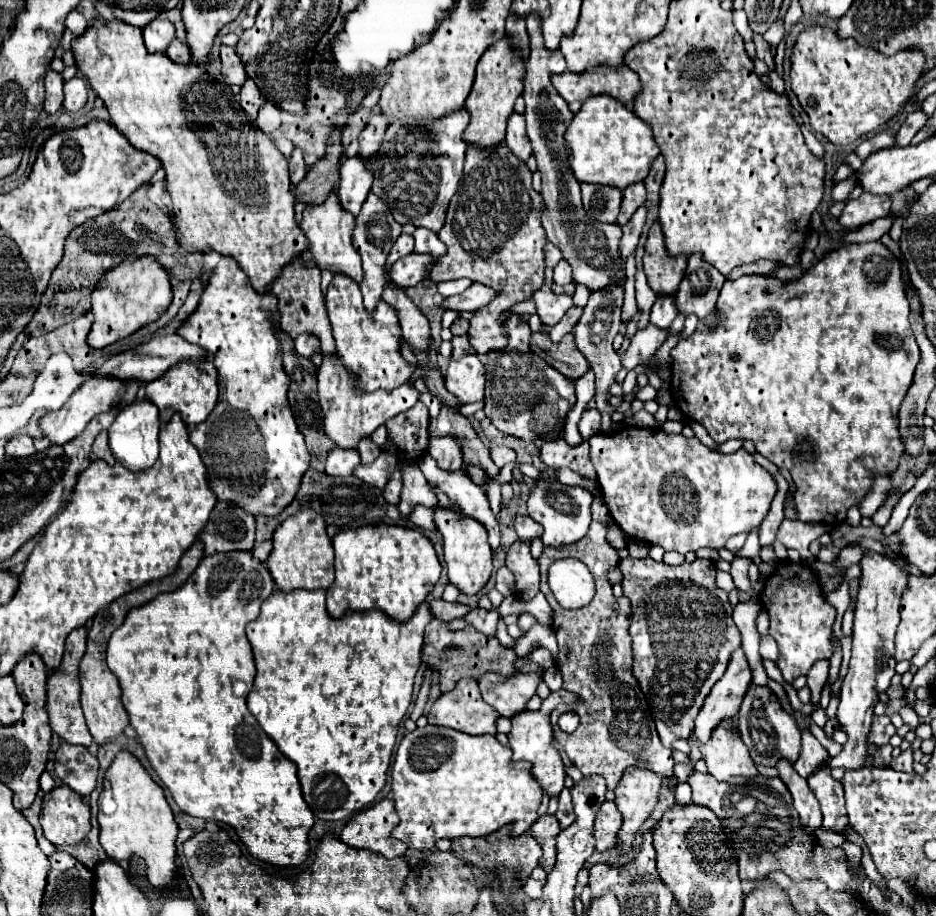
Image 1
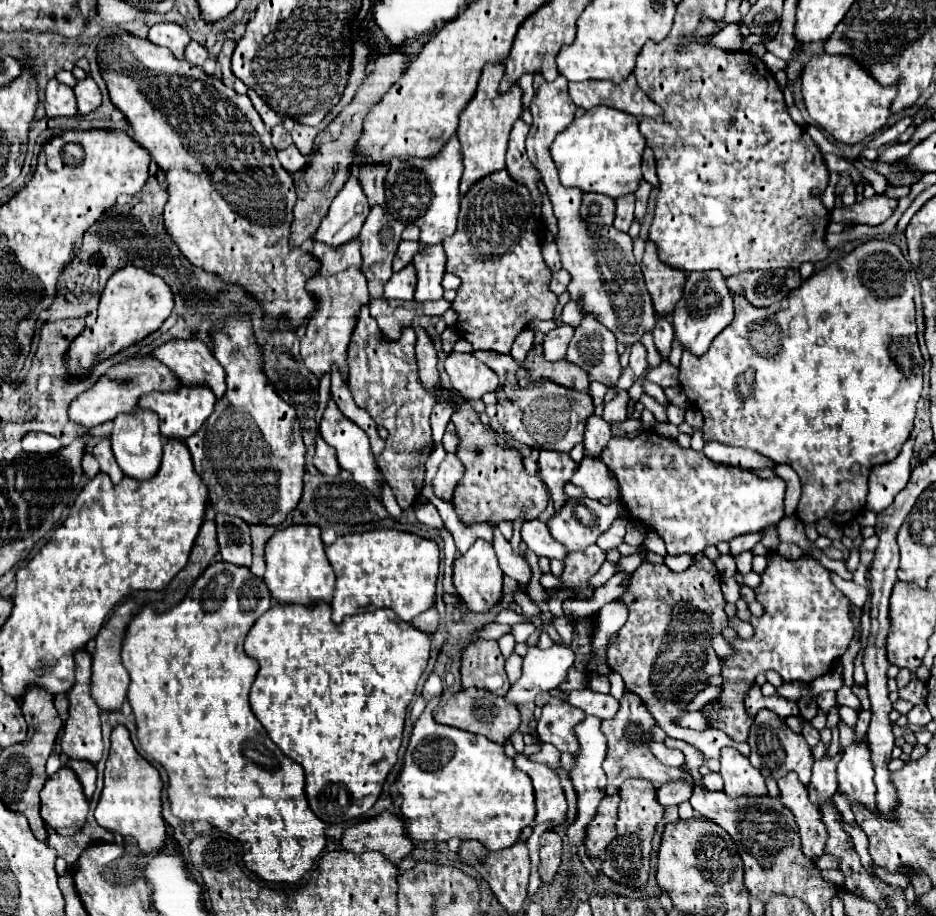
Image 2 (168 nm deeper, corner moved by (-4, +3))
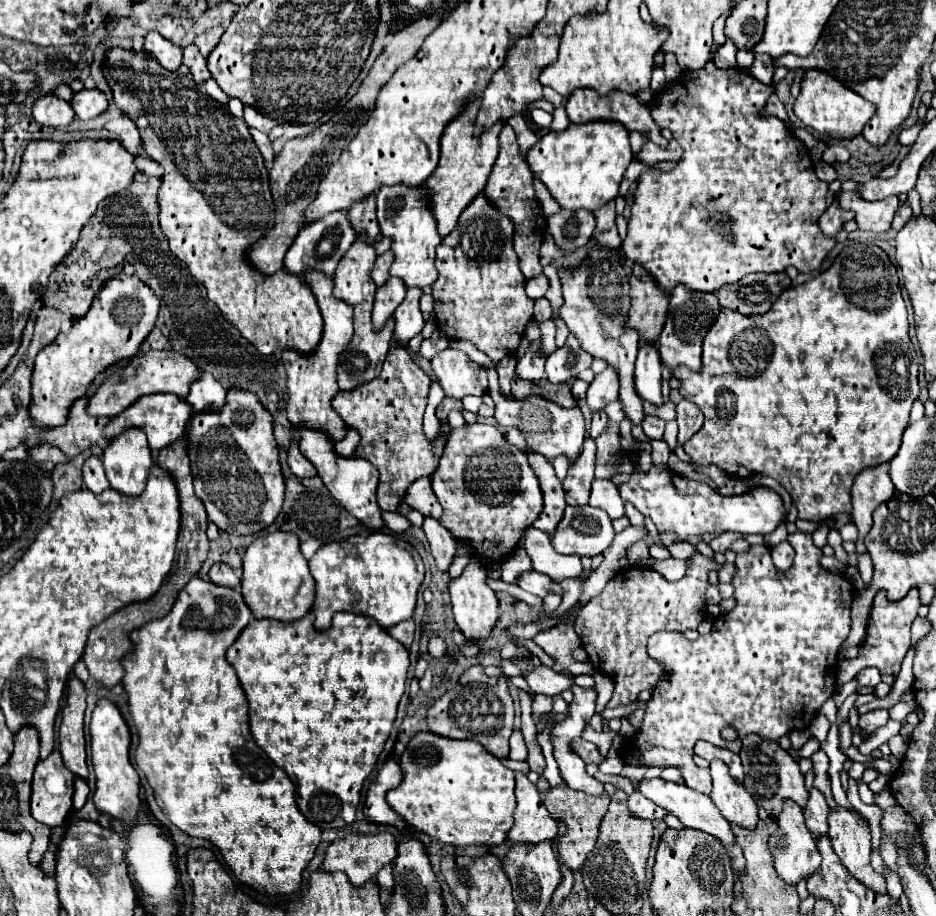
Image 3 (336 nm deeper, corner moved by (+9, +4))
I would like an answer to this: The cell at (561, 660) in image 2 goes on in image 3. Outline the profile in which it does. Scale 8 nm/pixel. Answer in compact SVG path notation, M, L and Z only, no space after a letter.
M545 665L533 669L531 673L525 675L531 691L535 693L543 693L543 695L549 695L549 697L555 697L559 695L561 691L565 689L571 689L573 685L573 679L567 677L565 673L557 673Z

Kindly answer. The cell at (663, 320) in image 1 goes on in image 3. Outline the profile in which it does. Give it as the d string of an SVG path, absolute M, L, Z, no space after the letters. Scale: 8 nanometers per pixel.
M643 341L639 345L639 355L635 361L635 391L641 399L653 403L655 407L663 405L661 371L663 367L661 367L655 345Z

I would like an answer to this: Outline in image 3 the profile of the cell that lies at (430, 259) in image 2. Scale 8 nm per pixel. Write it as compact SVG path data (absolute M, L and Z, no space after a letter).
M407 289L407 297L405 301L397 307L395 311L395 329L393 329L393 345L405 347L417 333L423 331L423 317L419 311L419 297L421 297L421 289Z

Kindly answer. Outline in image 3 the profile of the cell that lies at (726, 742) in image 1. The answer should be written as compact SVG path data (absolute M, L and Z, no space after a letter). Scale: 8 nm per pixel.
M715 759L711 761L711 777L713 777L713 791L711 801L715 807L719 807L721 815L743 829L755 829L757 827L757 805L753 797L747 793L747 789L731 779L729 767Z

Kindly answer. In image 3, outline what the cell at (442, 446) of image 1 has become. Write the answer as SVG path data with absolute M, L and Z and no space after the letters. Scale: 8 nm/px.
M419 479L415 483L409 485L407 495L405 495L405 503L413 509L417 509L423 517L433 517L439 519L441 517L441 505L431 489L431 481L429 479Z

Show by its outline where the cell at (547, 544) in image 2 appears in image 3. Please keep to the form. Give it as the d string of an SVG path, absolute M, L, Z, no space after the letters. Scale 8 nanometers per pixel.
M533 527L525 529L519 545L527 549L527 553L535 565L535 571L549 575L553 581L583 577L581 559L575 555L555 553L551 539L545 533L541 533L539 529L533 529Z

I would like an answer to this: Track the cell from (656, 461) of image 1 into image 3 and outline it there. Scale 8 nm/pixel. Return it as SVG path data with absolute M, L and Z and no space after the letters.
M651 467L651 469L653 471L645 475L635 471L631 475L631 481L621 485L619 491L623 501L631 501L643 515L651 517L659 533L677 533L683 539L699 537L707 533L715 535L723 531L767 535L767 533L773 533L785 521L783 499L771 489L759 487L743 495L723 497L721 493L713 491L705 483L679 477L667 469L657 469L657 467Z

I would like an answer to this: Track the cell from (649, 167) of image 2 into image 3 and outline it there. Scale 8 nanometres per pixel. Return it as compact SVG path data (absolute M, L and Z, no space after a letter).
M647 142L635 158L647 165L654 165L661 161L676 162L682 157L682 154L683 150L680 146L677 149L669 147L666 150L662 150L654 143Z

